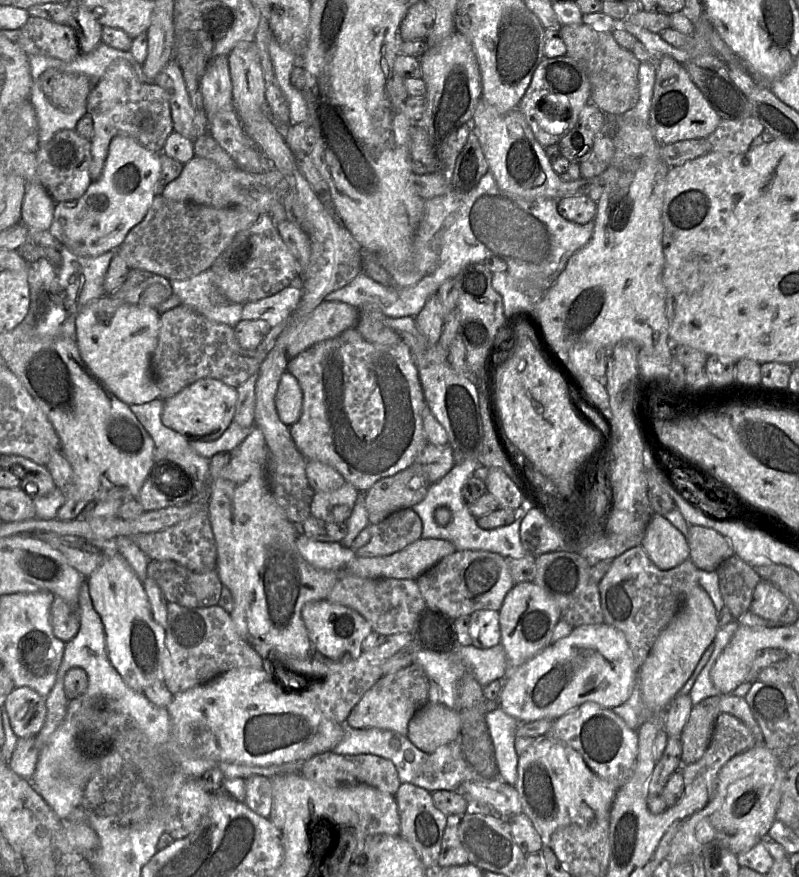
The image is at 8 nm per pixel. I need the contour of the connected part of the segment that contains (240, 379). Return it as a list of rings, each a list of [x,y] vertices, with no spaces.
[[[184,304],[161,313],[159,319],[158,343],[150,359],[150,372],[163,401],[203,378],[217,379],[237,389],[259,372],[267,355],[261,348],[242,348],[231,326],[210,321]]]

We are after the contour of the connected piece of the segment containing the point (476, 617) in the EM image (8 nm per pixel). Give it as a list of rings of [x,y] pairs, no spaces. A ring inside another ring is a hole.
[[[477,610],[469,616],[474,647],[487,649],[500,643],[501,632],[497,610]]]

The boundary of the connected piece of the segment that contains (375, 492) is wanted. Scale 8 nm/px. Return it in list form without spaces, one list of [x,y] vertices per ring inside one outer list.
[[[413,464],[377,481],[365,492],[369,523],[377,524],[393,512],[413,507],[425,497],[429,486],[426,475]]]

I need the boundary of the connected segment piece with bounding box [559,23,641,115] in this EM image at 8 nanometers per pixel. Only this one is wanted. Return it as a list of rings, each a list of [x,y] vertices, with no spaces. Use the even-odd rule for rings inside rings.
[[[563,25],[559,29],[566,45],[566,55],[577,61],[587,74],[591,85],[591,100],[604,114],[623,115],[635,106],[639,95],[638,69],[639,61],[631,50],[621,47],[612,32],[598,31],[590,25]]]

